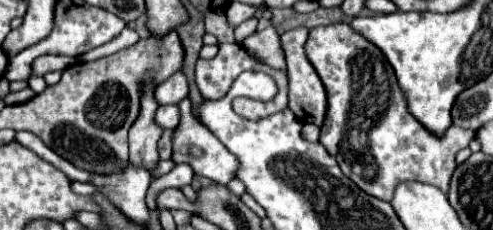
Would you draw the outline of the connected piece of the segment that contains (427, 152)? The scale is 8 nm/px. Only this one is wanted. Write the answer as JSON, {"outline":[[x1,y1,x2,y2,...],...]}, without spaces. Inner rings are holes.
{"outline":[[334,23,326,27,314,27,310,29,308,41,306,41,306,55,310,63,314,65,316,73,320,75,326,93,328,93,328,115,326,123,320,129,320,143,324,149,336,157,342,173,350,177,362,191,370,193,372,197,378,197,382,201,390,201,394,187,402,181,416,179,422,183,432,183,434,187,448,191,450,177,454,173,454,157,460,149,468,147,470,141,476,137,474,131,462,129,462,127,450,127,442,139,428,133,406,109,406,99,398,87,394,69,382,55,378,47,374,47,370,41,360,37,352,31,346,23],[356,99,362,99,362,107,356,105]]}

